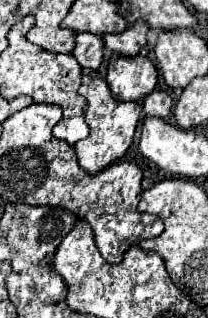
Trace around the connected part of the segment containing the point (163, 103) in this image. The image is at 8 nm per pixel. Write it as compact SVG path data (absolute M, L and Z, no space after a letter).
M153 91L143 99L143 115L157 115L159 119L169 119L171 113L171 97L165 91Z

